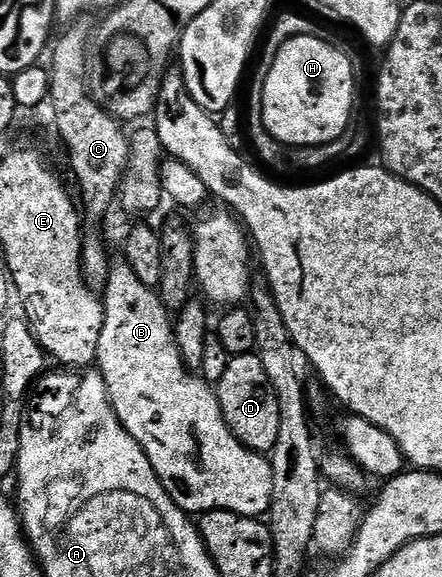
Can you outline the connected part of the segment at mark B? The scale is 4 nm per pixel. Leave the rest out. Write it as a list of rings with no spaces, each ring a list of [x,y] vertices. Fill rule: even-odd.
[[[127,263],[114,264],[103,286],[105,322],[99,335],[96,368],[107,387],[107,395],[119,423],[143,447],[155,475],[180,509],[190,515],[216,509],[260,518],[272,503],[272,463],[264,453],[254,453],[227,427],[214,386],[190,371],[181,360],[174,322],[156,288],[144,285]]]

